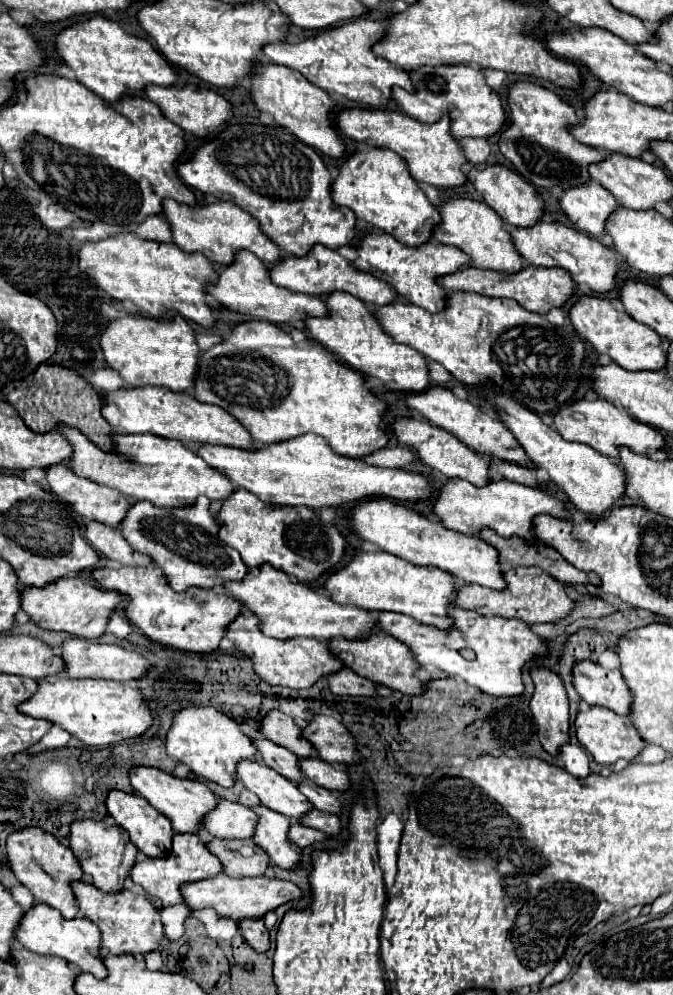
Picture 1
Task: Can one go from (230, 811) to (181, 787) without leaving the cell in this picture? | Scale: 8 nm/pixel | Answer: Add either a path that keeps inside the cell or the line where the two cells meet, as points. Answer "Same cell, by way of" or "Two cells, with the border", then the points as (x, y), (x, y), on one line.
Two cells, with the border (200, 829), (200, 823), (202, 823), (203, 816), (207, 815), (208, 813), (210, 813), (211, 810), (213, 810), (216, 804), (217, 797)

